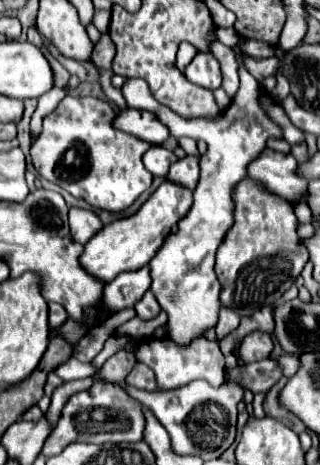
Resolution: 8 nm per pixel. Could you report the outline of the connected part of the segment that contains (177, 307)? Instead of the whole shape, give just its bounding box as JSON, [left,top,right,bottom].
[122,47,282,345]

